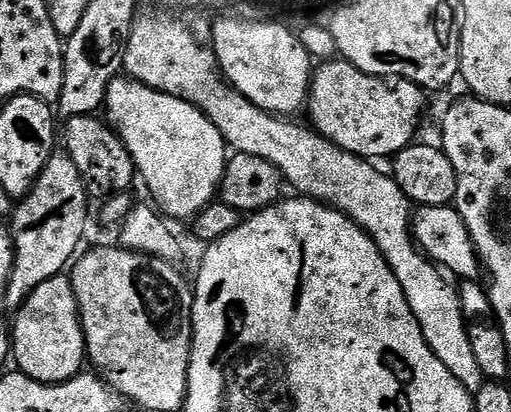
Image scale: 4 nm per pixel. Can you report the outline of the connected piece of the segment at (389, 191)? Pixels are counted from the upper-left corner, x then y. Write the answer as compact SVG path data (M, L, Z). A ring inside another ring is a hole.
M145 16L133 25L133 32L129 35L129 45L125 48L124 71L140 84L166 92L194 104L209 121L221 131L226 145L234 153L255 154L271 166L275 166L282 174L284 183L294 188L294 193L310 200L317 200L321 204L328 204L331 208L338 208L345 216L350 216L360 228L379 246L383 258L391 266L395 278L399 278L399 286L403 286L403 294L423 330L423 338L427 338L427 346L459 378L468 392L476 392L485 385L486 378L483 370L479 370L479 362L475 354L471 354L471 338L467 327L467 317L461 308L461 298L456 287L452 288L444 280L442 269L433 263L428 256L419 251L411 231L411 201L403 194L403 190L393 181L392 175L380 172L376 163L360 156L343 151L331 141L320 136L312 127L304 128L301 124L289 124L288 119L272 112L264 112L249 99L241 95L236 88L230 86L223 79L220 71L215 70L215 57L208 47L197 44L193 32L181 20L168 20L165 16Z

